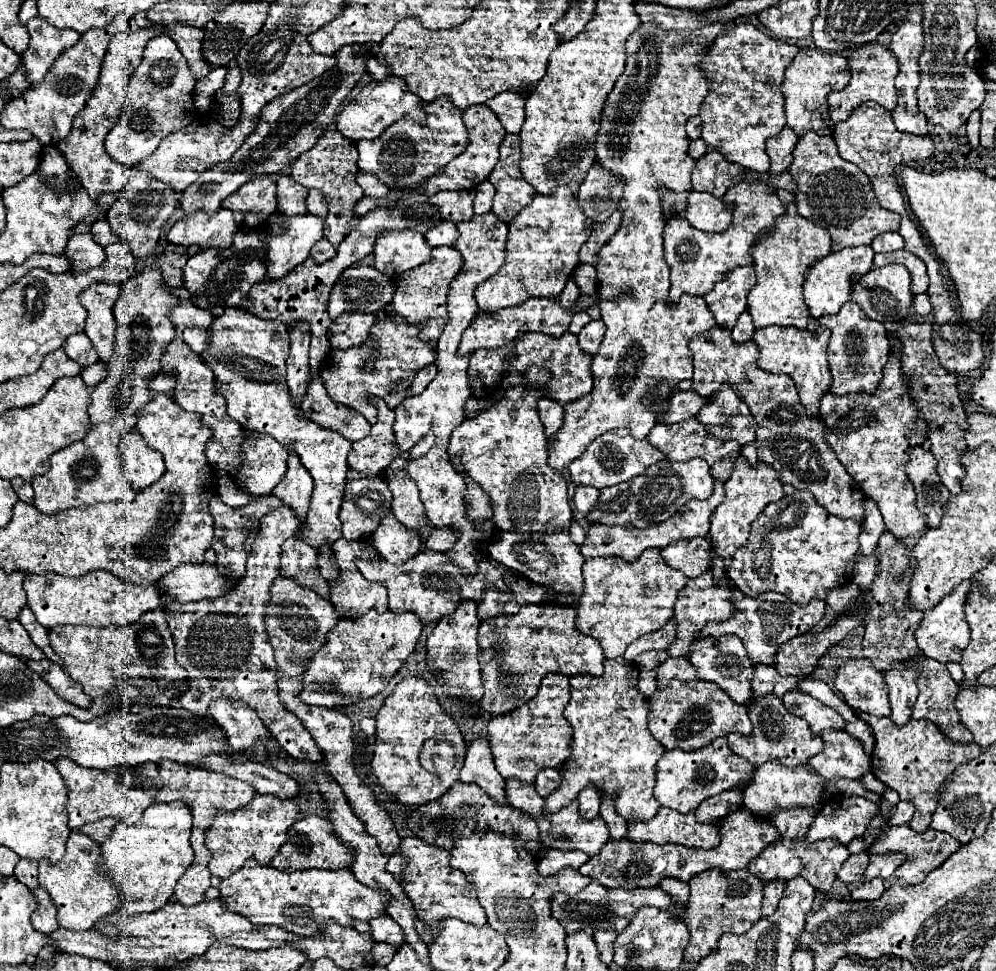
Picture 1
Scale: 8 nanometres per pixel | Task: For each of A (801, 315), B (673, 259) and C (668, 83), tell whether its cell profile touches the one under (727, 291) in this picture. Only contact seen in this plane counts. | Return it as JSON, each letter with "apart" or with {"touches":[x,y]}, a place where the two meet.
{"A":{"touches":[751,287]},"B":{"touches":[725,277]},"C":{"touches":[710,311]}}

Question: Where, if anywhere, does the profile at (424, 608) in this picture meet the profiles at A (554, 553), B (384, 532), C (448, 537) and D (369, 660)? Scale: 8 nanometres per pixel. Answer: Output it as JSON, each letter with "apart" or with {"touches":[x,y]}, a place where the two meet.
{"A":{"touches":[498,561]},"B":{"touches":[400,560]},"C":{"touches":[437,550]},"D":{"touches":[407,611]}}

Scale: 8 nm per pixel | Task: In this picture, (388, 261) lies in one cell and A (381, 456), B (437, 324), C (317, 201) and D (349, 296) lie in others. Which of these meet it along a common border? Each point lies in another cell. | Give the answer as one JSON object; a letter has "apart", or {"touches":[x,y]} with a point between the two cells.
{"A":"apart","B":{"touches":[417,265]},"C":"apart","D":{"touches":[383,272]}}

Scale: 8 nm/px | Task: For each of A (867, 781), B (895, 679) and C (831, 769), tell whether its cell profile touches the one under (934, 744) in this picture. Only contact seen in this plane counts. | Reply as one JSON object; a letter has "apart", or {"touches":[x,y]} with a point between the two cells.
{"A":{"touches":[878,779]},"B":{"touches":[896,724]},"C":{"touches":[871,763]}}

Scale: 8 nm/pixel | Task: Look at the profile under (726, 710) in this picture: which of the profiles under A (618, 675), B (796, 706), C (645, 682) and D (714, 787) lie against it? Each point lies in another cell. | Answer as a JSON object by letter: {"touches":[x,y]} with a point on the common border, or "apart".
{"A":{"touches":[649,729]},"B":"apart","C":{"touches":[657,684]},"D":{"touches":[698,748]}}

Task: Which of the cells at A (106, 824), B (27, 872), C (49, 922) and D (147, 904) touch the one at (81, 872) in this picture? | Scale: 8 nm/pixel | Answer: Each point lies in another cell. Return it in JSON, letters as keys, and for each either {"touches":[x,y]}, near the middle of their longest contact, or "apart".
{"A":{"touches":[88,835]},"B":{"touches":[37,874]},"C":{"touches":[53,902]},"D":{"touches":[110,880]}}

